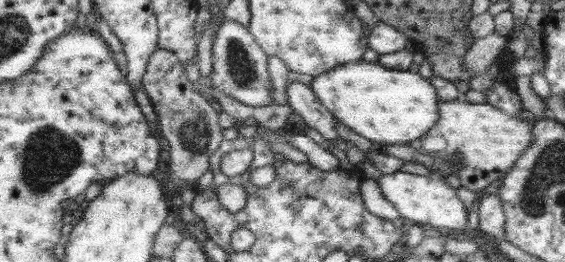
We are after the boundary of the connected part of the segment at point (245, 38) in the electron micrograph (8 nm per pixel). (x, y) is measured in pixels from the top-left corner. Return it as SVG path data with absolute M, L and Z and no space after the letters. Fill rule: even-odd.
M225 19L212 45L211 85L246 105L268 107L275 103L268 58L269 55L247 26Z

